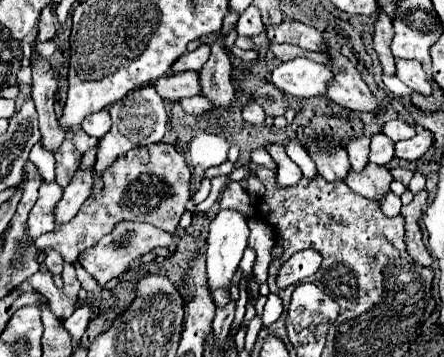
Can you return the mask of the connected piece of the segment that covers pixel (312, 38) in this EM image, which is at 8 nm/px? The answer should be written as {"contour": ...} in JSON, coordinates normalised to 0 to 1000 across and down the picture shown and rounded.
{"contour":[[[637,59],[637,70],[619,81],[601,81],[601,98],[606,98],[606,115],[655,120],[655,126],[673,126],[682,137],[718,143],[718,148],[741,143],[741,126],[723,104],[723,92],[709,76],[696,76],[678,59]]]}

